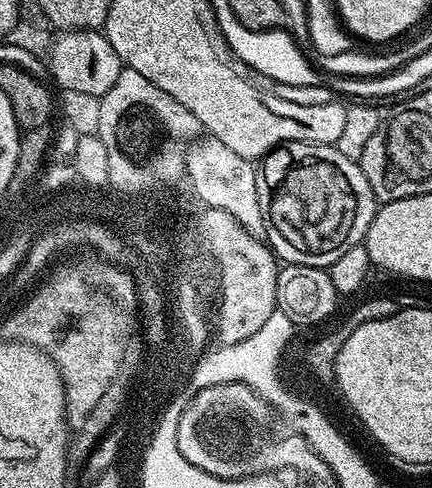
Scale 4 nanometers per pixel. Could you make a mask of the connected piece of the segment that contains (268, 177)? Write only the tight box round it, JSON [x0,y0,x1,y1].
[257,141,379,269]

